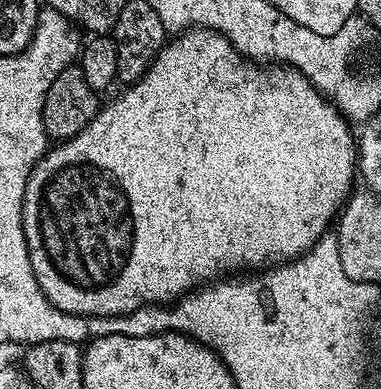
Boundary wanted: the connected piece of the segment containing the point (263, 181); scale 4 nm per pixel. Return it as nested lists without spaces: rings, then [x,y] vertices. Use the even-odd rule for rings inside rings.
[[[194,27],[170,38],[153,59],[145,76],[128,84],[124,90],[106,107],[104,104],[97,116],[78,135],[50,146],[27,177],[21,212],[31,269],[47,301],[67,313],[88,316],[128,315],[140,307],[172,304],[190,291],[230,273],[265,269],[270,265],[292,261],[309,250],[320,235],[330,230],[354,190],[353,175],[355,179],[359,171],[357,141],[354,128],[339,108],[325,98],[296,67],[258,65],[239,54],[233,44],[218,31]]]

